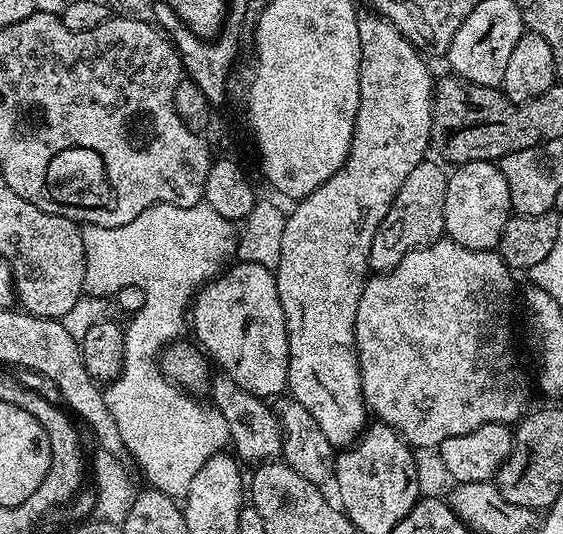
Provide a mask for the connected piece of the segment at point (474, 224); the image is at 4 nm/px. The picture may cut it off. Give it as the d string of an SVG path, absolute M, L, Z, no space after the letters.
M495 161L462 162L456 171L448 174L446 204L444 205L444 234L462 248L496 250L500 244L502 228L514 211L510 204L510 188L506 176Z

